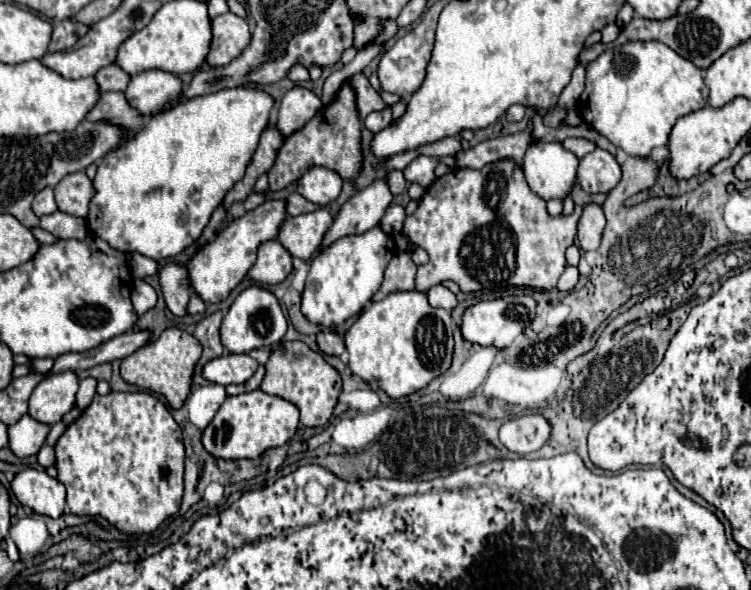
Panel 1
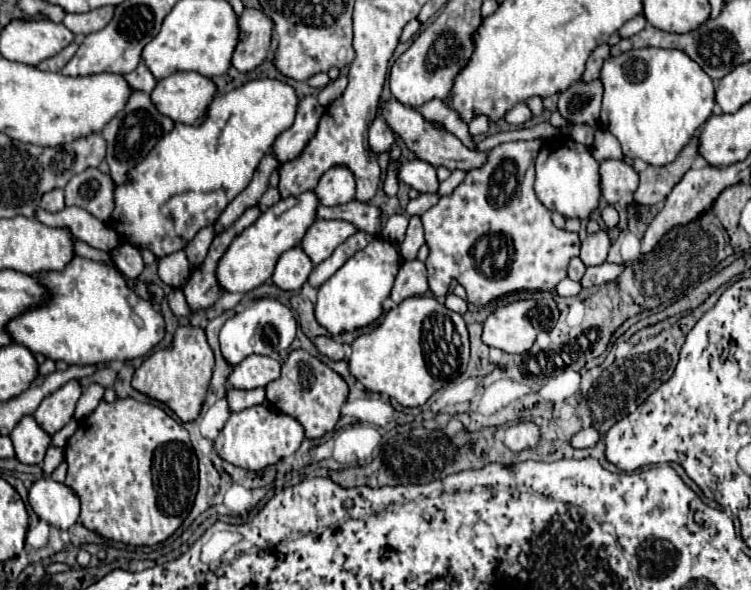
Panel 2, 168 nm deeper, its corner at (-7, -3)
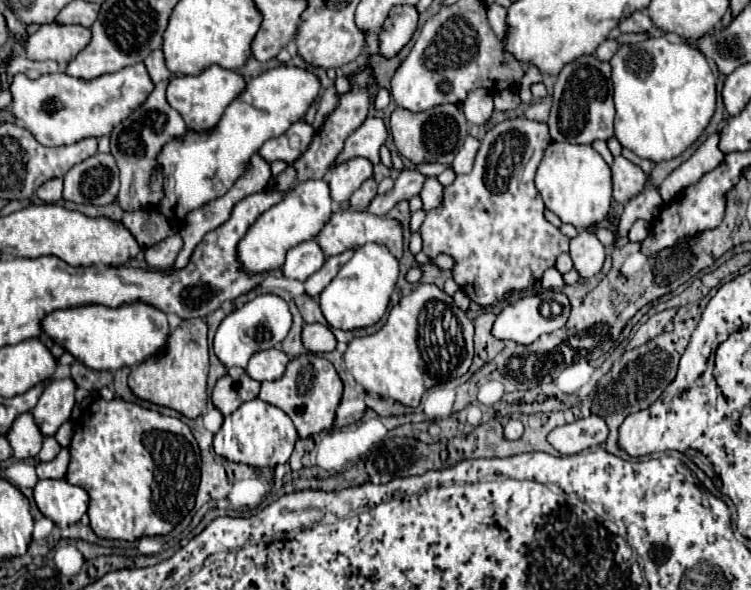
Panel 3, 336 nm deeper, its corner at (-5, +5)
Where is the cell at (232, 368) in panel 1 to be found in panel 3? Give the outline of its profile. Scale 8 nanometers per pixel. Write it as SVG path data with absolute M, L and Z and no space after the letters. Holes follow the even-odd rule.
M279 349L257 351L249 359L245 373L255 381L275 381L283 375L287 363L289 363L289 357Z

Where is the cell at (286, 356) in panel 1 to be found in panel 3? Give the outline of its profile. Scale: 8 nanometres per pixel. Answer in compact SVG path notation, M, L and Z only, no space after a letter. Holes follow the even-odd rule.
M303 353L289 361L285 375L281 379L261 383L259 399L283 409L297 427L299 437L307 439L323 429L331 429L337 405L341 401L341 393L343 393L343 383L335 367L327 359L315 353Z

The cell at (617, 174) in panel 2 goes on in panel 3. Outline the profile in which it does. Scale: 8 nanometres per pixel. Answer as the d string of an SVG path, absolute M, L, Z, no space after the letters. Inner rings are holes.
M625 157L613 159L611 173L613 173L613 199L619 203L629 201L631 197L635 197L645 189L647 175L643 177L641 167L627 161Z

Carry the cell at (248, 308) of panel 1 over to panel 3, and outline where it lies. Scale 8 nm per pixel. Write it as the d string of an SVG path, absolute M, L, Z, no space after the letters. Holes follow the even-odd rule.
M257 295L255 299L235 309L221 321L213 339L213 349L225 367L233 367L233 365L245 367L247 359L253 353L277 347L287 337L289 329L291 329L291 311L287 303L277 295Z

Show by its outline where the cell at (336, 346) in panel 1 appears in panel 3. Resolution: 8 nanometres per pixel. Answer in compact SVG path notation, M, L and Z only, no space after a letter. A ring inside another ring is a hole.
M311 323L303 327L303 345L311 353L327 353L333 351L337 345L337 339L333 337L331 329L321 323Z

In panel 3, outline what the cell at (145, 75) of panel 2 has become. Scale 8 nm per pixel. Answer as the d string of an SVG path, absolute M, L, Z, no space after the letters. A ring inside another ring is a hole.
M161 49L153 51L153 53L151 53L143 63L145 63L147 73L149 73L149 77L151 77L153 83L167 81L167 79L171 77L171 73L167 71L167 67L165 67L165 63L163 63L163 51L161 51Z

